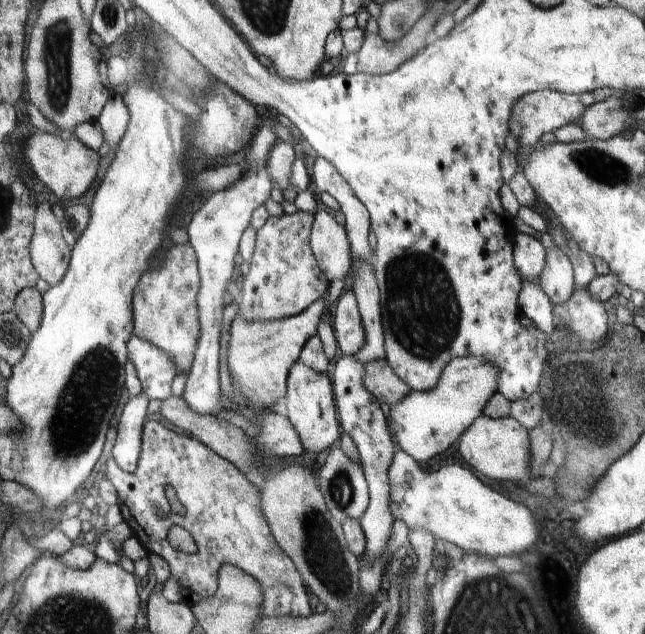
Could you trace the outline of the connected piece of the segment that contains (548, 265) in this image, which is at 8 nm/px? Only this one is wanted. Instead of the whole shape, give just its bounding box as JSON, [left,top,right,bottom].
[535,246,575,306]

